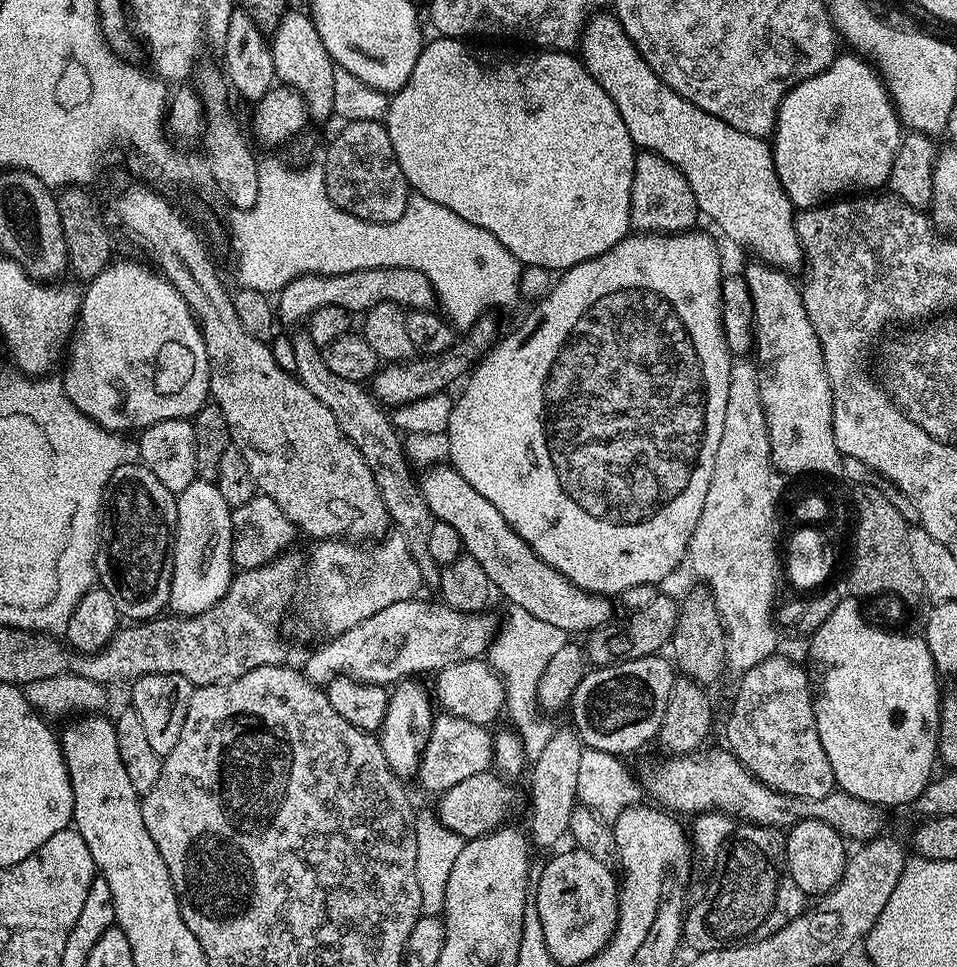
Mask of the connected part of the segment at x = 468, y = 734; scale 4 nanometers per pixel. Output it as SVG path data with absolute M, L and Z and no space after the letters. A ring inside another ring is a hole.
M440 714L432 721L432 729L424 751L420 754L420 768L415 779L420 780L426 791L439 794L474 774L489 771L493 764L494 736L485 725L470 722L470 718Z

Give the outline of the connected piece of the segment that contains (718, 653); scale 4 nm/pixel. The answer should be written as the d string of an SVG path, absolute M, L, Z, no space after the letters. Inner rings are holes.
M696 586L696 589L682 600L679 622L676 623L676 632L670 641L671 652L671 659L679 675L688 676L696 684L712 686L712 683L726 672L728 636L724 633L718 606L707 588Z

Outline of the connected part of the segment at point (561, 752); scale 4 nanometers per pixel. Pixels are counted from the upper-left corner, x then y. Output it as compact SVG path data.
M565 726L565 728L560 728L557 730L556 733L549 735L547 739L544 741L544 746L541 750L541 752L538 754L538 758L536 760L531 761L530 764L530 772L532 768L532 821L529 822L527 831L530 833L530 840L533 845L536 844L540 848L552 848L555 849L557 845L556 843L559 842L560 839L565 839L565 837L568 836L568 827L570 826L570 814L572 813L573 809L575 809L578 806L578 799L576 795L576 791L578 790L578 769L581 767L581 759L582 754L585 750L585 747L583 744L580 743L580 736L577 734L575 730L573 730L571 727Z

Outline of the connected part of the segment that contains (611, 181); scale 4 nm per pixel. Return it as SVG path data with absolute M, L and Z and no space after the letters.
M437 35L436 40L429 39L424 49L418 54L418 62L414 62L414 70L404 88L399 88L391 97L388 113L382 116L382 123L390 134L390 142L394 146L394 154L398 158L398 166L402 166L402 174L406 178L409 189L413 193L430 198L430 202L438 202L446 206L446 210L454 210L458 218L466 218L466 222L474 222L482 230L490 230L521 266L542 266L549 270L567 270L586 262L590 258L598 258L606 254L618 242L629 235L630 222L630 186L634 182L634 162L637 147L632 143L630 130L626 130L626 122L622 122L622 114L618 114L618 106L610 102L610 94L594 82L594 78L584 68L584 61L572 52L554 52L551 50L524 50L521 56L496 56L484 48L471 48L471 43L460 38Z

